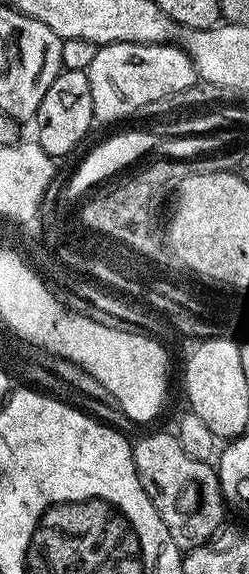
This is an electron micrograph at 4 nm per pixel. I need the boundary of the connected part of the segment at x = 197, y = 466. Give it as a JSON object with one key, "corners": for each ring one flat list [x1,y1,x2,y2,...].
{"corners":[[173,433,146,434,139,442,133,443,132,449,140,484,144,492,148,492,178,549,189,552,197,546,207,545,213,539,210,537,223,529,222,521,228,515,217,469,210,462,192,460,192,456,180,448]]}

